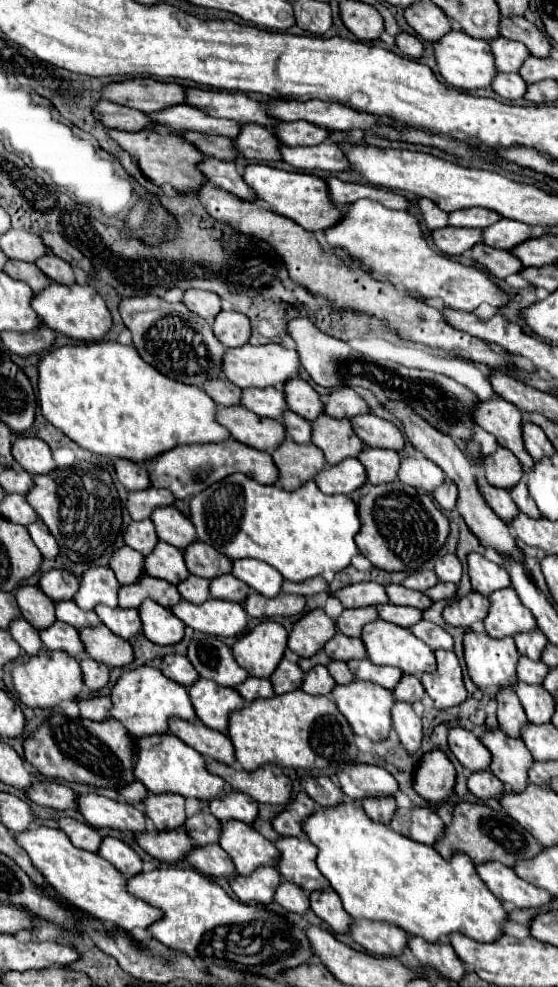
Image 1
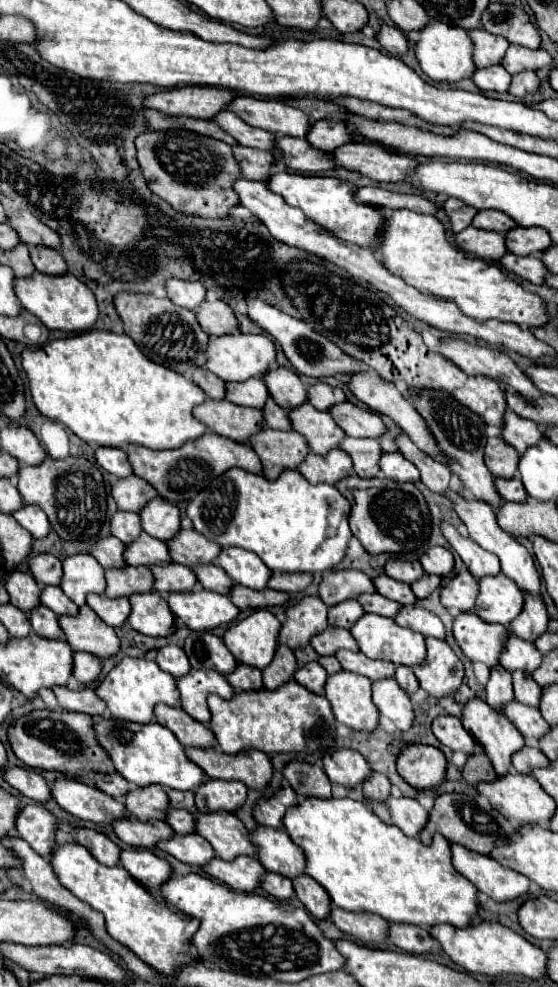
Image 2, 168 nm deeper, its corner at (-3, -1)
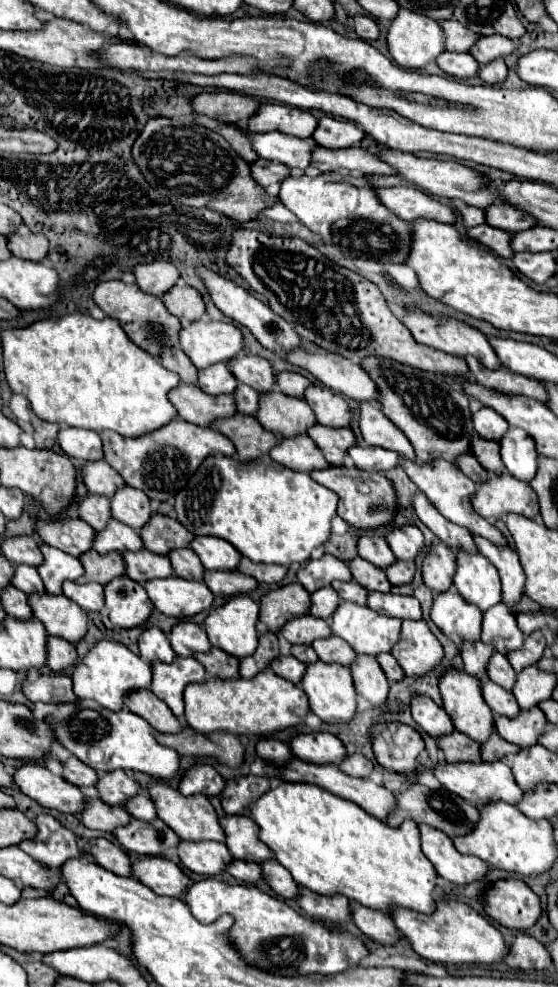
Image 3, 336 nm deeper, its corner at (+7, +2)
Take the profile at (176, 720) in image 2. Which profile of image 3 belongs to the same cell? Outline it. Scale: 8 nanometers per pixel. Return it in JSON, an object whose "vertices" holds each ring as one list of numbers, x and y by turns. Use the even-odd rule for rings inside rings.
{"vertices":[[136,690,130,692,124,698,124,706,142,716,152,728,156,728,158,732,168,732,168,734,176,734,178,730,182,730,182,724,178,722,178,718,170,712,170,708,166,704,160,702,160,698,156,698,150,690]]}

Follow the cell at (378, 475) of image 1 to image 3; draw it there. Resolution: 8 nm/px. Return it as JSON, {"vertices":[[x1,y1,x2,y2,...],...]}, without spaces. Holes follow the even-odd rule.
{"vertices":[[314,424,306,434,314,440,314,444,322,450,324,458,332,466,342,466,346,450,350,448,350,444,352,446,356,444,356,436,350,428,330,428,330,426]]}

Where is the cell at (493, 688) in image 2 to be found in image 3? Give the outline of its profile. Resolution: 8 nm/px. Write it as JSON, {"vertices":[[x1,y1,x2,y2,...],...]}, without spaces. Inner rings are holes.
{"vertices":[[462,640,460,642,460,656,464,660,464,668,468,674,482,678,484,676,484,668,486,668,486,658,490,658,490,654,496,652,496,648,492,644,486,644,482,640,470,642,470,640]]}

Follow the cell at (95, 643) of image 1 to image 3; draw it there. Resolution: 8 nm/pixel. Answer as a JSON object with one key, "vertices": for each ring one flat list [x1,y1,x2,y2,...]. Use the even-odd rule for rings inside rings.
{"vertices":[[48,592,30,594,28,604,32,616,44,624,48,634,60,636,68,642,78,642,86,634,86,612,66,596,54,596]]}

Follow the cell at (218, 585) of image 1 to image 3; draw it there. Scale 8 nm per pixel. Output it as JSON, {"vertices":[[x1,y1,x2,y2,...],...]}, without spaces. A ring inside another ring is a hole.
{"vertices":[[190,548,170,550,170,552,168,552,168,558,170,558,170,562,172,562,172,568,174,568,176,576,202,582,204,566,202,566,202,562,198,562,198,556,196,556]]}

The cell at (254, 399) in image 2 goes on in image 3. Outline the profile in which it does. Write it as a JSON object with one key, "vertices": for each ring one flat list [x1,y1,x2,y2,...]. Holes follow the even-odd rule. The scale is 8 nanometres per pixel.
{"vertices":[[218,362,212,364,204,370,198,370,198,386,206,392,206,394,232,394,236,388,236,378,232,376,232,372,228,370,226,364]]}

